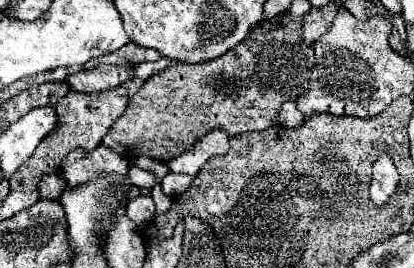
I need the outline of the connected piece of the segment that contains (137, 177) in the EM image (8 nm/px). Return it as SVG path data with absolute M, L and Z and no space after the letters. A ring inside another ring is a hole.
M129 163L129 173L127 175L133 181L133 185L137 185L137 187L153 187L157 183L155 175L151 175L151 173L135 167L133 163Z

